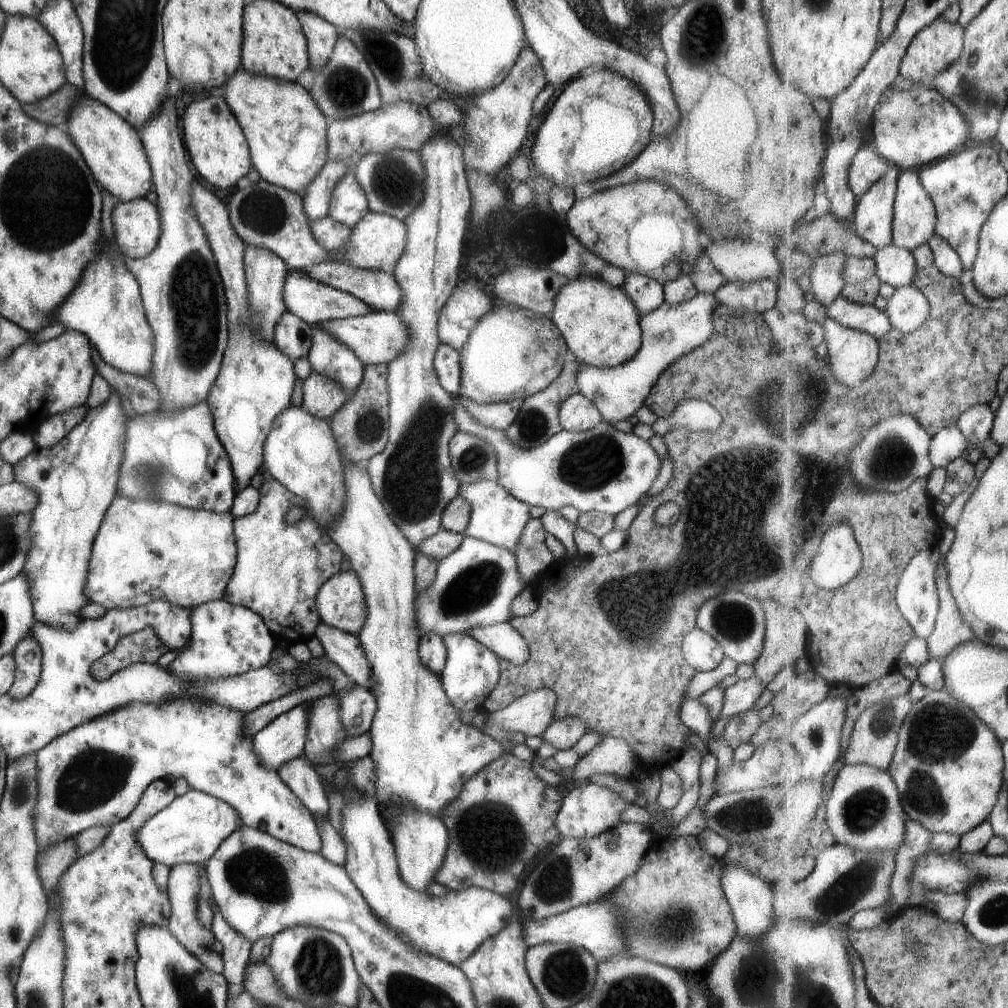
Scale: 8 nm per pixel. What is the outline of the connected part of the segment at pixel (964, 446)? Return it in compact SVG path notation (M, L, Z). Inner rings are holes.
M958 426L945 427L932 437L931 456L935 467L949 466L969 451L969 441Z

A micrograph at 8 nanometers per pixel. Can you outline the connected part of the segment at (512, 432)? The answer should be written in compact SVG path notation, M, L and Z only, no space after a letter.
M566 362L559 374L545 387L522 399L517 416L504 430L511 442L517 443L522 449L530 449L542 445L548 438L561 430L558 421L558 408L568 396L578 392L576 374L578 364Z

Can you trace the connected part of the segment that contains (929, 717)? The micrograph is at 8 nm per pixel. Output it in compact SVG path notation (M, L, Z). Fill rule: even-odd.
M947 689L927 692L914 703L900 728L895 756L888 773L900 791L901 802L909 818L921 823L934 834L962 837L980 824L990 820L1004 786L1004 747L992 728L964 702L957 700Z

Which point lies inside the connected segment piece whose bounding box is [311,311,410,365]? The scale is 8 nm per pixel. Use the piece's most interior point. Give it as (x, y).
(376, 337)

